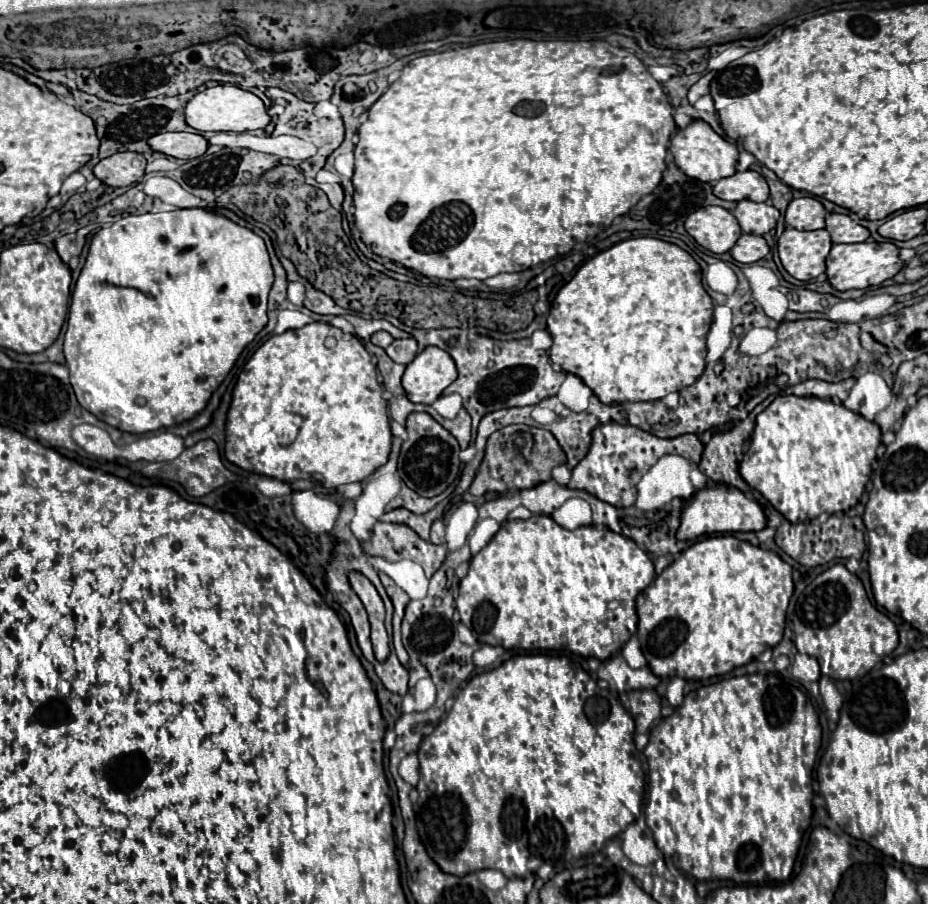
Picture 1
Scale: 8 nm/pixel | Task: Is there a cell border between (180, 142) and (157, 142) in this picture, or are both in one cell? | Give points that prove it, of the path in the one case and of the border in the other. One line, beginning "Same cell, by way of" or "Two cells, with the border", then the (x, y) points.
Same cell, by way of (169, 142)

